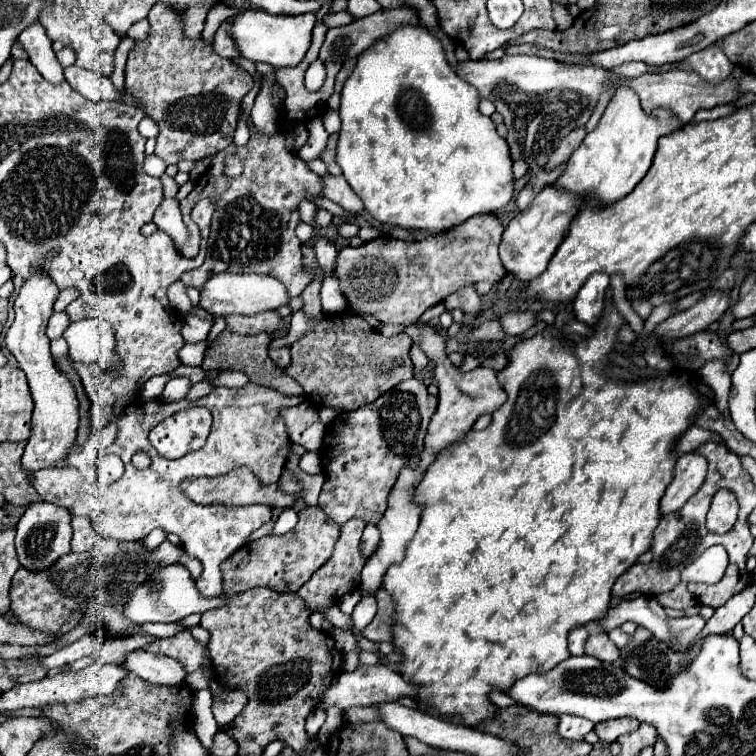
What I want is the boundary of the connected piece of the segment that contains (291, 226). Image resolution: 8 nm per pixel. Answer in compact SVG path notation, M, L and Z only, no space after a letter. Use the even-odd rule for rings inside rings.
M241 109L239 121L249 125L249 143L245 147L237 147L231 143L221 153L215 153L211 159L211 167L195 181L195 189L181 201L183 223L188 230L188 239L180 252L186 258L193 258L199 252L200 230L191 219L193 205L203 197L217 197L217 211L211 223L209 235L209 253L205 263L193 271L181 275L181 281L187 287L195 287L197 291L205 285L209 277L215 273L269 273L283 281L289 295L299 295L314 279L310 269L301 265L301 243L295 237L295 229L301 223L299 203L315 201L323 197L323 179L313 173L305 161L299 159L297 153L289 151L285 145L285 131L279 127L277 133L265 135L253 123L249 123L249 113ZM237 153L245 159L245 173L237 179L223 177L223 159L225 155Z

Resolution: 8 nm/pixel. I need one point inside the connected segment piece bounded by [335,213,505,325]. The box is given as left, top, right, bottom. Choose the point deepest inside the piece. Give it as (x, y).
(394, 280)

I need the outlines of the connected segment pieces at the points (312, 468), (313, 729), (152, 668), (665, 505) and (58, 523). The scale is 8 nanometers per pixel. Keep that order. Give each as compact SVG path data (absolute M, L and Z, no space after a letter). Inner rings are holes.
M306 452L300 458L299 467L301 470L310 475L315 475L322 472L319 454L316 452Z
M313 709L313 711L309 713L309 717L307 717L305 729L307 729L307 733L315 739L315 737L317 737L317 731L321 729L323 723L325 723L325 711L323 711L323 709Z
M131 651L125 659L125 665L129 671L139 675L141 679L157 685L181 687L187 677L185 667L177 659L147 653L147 651Z
M689 451L679 457L675 465L675 477L661 499L663 515L677 511L695 491L699 491L707 477L707 465L709 461L705 461L705 457L701 457L697 451Z
M35 501L27 507L27 511L23 513L21 521L17 523L17 537L15 537L15 549L17 549L17 557L19 563L31 571L39 571L39 569L47 569L49 565L53 565L57 561L57 557L65 555L71 551L71 511L65 507L57 507L53 503L47 501ZM47 527L51 527L55 531L55 537L51 541L45 539L45 531Z

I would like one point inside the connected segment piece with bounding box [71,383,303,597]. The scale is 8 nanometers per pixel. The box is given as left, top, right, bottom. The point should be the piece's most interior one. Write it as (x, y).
(247, 431)

